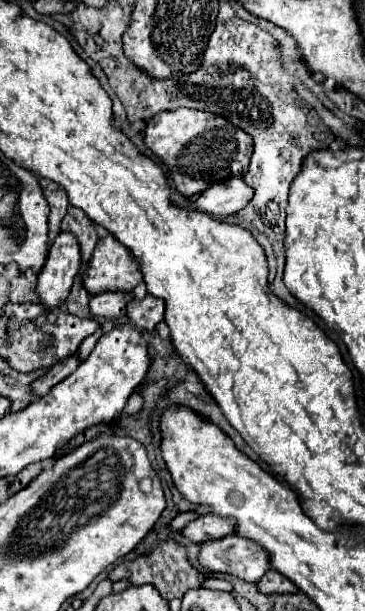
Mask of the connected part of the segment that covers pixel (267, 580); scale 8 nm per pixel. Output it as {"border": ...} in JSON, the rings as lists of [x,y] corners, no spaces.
{"border":[[[269,569],[255,585],[261,593],[297,593],[299,591],[287,577],[279,575],[273,569]]]}

